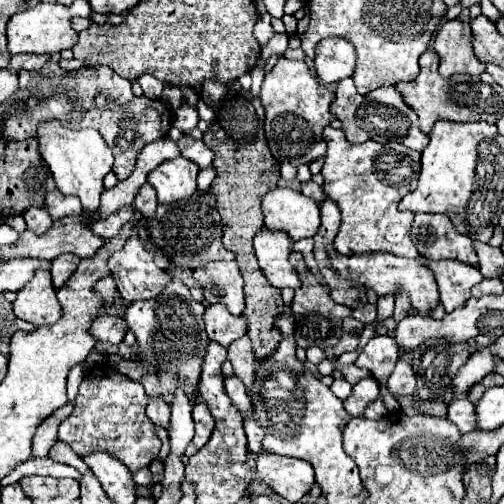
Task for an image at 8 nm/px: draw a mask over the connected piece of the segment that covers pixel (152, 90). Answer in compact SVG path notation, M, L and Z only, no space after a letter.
M142 75L142 77L138 79L138 83L140 83L140 87L142 87L142 91L144 91L146 97L150 97L150 99L160 99L164 85L162 85L158 79L154 79L152 75Z

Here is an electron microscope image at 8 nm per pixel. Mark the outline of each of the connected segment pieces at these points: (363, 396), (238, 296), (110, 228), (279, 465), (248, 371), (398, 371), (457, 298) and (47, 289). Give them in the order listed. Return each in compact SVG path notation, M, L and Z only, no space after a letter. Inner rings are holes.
M368 377L368 379L362 379L356 387L352 387L352 393L350 397L344 401L344 409L348 415L362 415L364 409L380 395L380 385L374 377Z
M214 261L194 269L194 277L204 289L208 303L222 303L234 315L244 311L242 273L236 261Z
M128 205L128 207L122 207L118 213L112 213L112 217L108 217L108 219L104 219L104 221L92 223L90 229L92 229L94 235L98 235L98 237L102 237L104 241L108 241L110 237L114 237L114 235L120 233L122 225L124 225L130 217L132 217L132 207Z
M260 453L256 457L256 471L262 483L290 503L300 501L314 485L314 469L308 461Z
M246 335L242 339L232 341L232 345L228 347L228 361L234 367L234 375L240 377L250 391L250 385L254 381L254 351Z
M400 359L392 371L392 375L388 377L386 383L388 391L392 393L392 397L400 397L400 395L414 395L416 391L416 377L414 371L410 367L408 361Z
M452 259L430 261L428 267L436 275L440 303L444 305L446 313L450 313L456 307L462 307L470 299L470 289L482 281L478 267L460 261L452 261Z
M38 269L34 273L34 279L18 291L18 297L12 305L18 319L30 321L34 325L52 325L54 321L58 321L62 311L50 279L50 271Z

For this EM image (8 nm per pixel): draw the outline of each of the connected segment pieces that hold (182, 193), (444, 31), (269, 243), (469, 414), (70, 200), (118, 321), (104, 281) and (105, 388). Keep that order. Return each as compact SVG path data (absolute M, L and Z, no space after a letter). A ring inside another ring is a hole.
M182 155L158 165L150 175L148 183L158 193L158 203L174 203L196 193L198 165L184 159Z
M446 21L434 39L434 51L440 55L440 75L452 77L458 73L464 75L482 75L484 63L474 57L472 51L472 31L464 21Z
M262 229L254 237L254 249L260 269L274 287L300 287L298 273L288 263L288 257L292 253L292 237L288 233Z
M462 397L462 399L456 399L448 405L448 415L446 415L456 427L460 433L470 433L474 427L476 427L476 413L474 413L474 405Z
M52 191L46 197L46 211L54 221L58 221L58 219L64 219L70 215L80 215L82 205L80 205L78 197L64 197L62 193Z
M100 315L94 319L90 333L96 339L96 345L118 345L124 339L126 323L120 315Z
M108 275L108 277L102 277L100 281L96 281L96 285L94 285L94 293L96 293L98 297L102 297L104 305L112 305L114 299L120 297L118 287L116 287L116 283L114 283L114 279L112 279L110 275Z
M110 365L94 367L80 383L76 409L62 421L58 439L66 441L80 457L92 451L112 451L132 473L148 467L160 451L160 439L154 433L154 423L146 417L148 395L140 381L132 381Z

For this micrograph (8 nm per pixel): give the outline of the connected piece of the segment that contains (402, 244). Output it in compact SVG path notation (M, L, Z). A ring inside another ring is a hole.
M330 125L324 129L324 141L328 145L324 165L322 165L322 177L324 177L324 193L340 207L342 213L342 225L334 239L334 247L340 255L356 255L356 253L372 253L372 251L386 251L398 257L410 257L418 259L422 257L412 241L408 239L408 229L412 225L414 213L400 213L398 201L416 189L418 173L420 173L420 153L404 147L400 143L388 143L380 145L376 141L364 141L364 143L350 143L342 129L332 129Z

